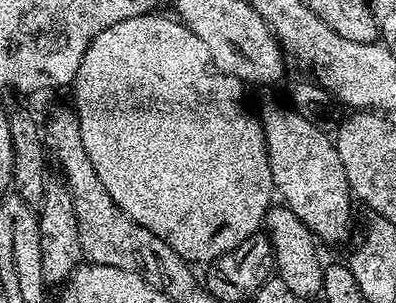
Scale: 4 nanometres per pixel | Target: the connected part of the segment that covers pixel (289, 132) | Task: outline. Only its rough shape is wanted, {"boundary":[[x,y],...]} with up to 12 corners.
{"boundary":[[290,106],[260,112],[275,193],[323,245],[350,236],[335,141]]}

